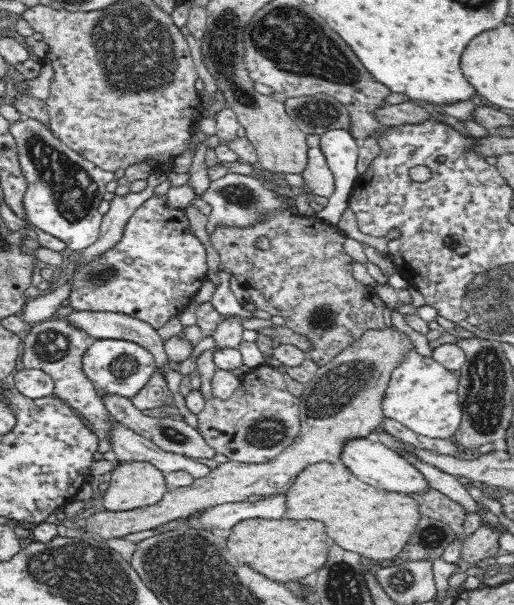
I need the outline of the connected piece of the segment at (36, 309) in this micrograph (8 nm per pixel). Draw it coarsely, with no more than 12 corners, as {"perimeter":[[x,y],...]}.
{"perimeter":[[70,280],[54,292],[28,298],[22,321],[31,324],[54,315],[69,298]]}

